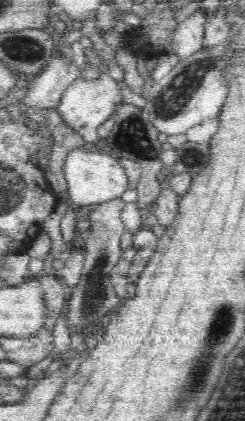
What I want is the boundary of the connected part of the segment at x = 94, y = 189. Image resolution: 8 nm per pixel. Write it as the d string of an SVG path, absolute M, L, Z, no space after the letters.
M78 146L66 155L62 167L67 183L69 203L76 209L114 199L126 190L127 176L118 164L118 158L112 152L92 151L87 147Z

